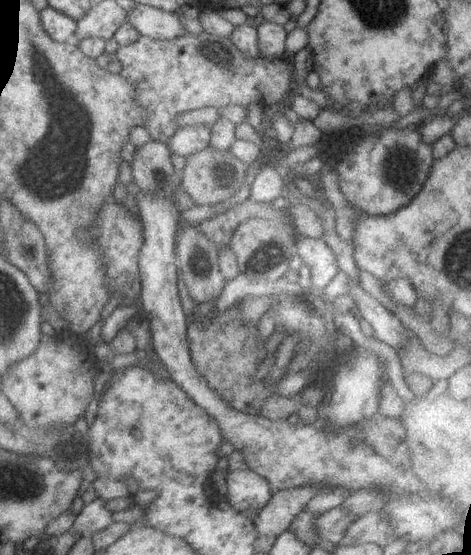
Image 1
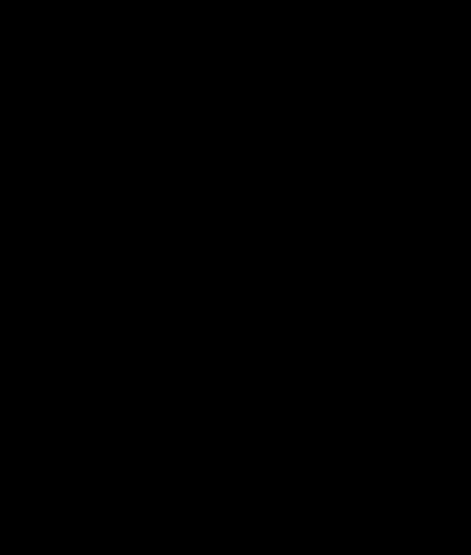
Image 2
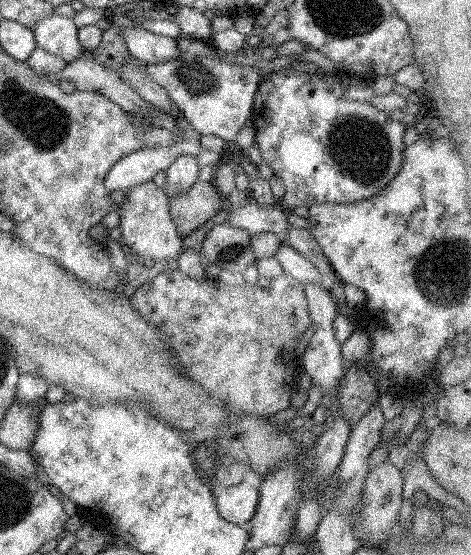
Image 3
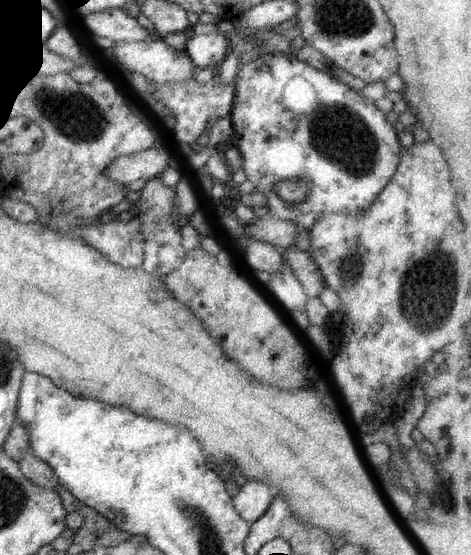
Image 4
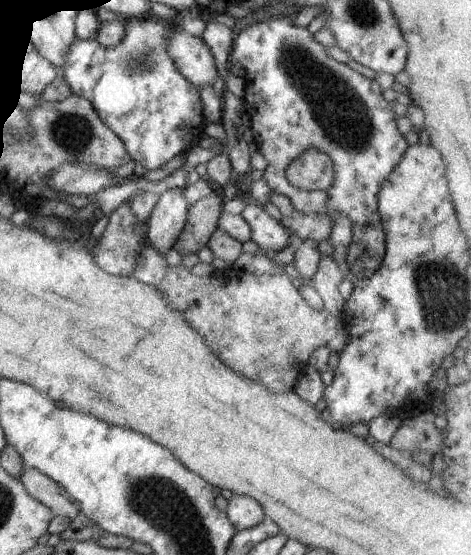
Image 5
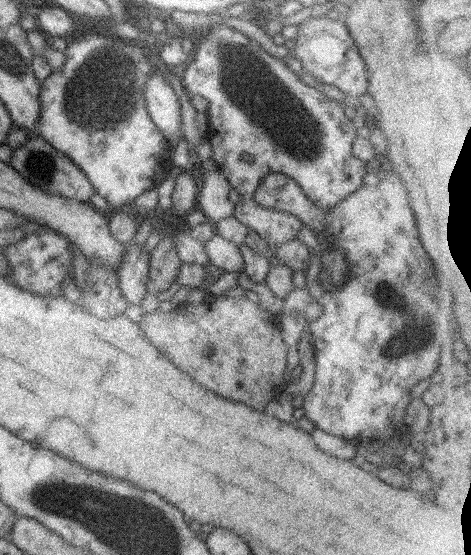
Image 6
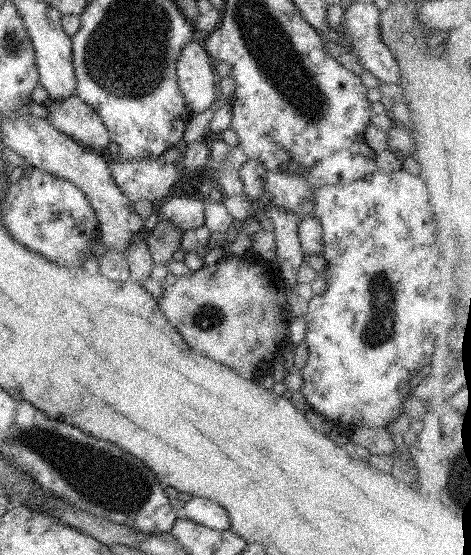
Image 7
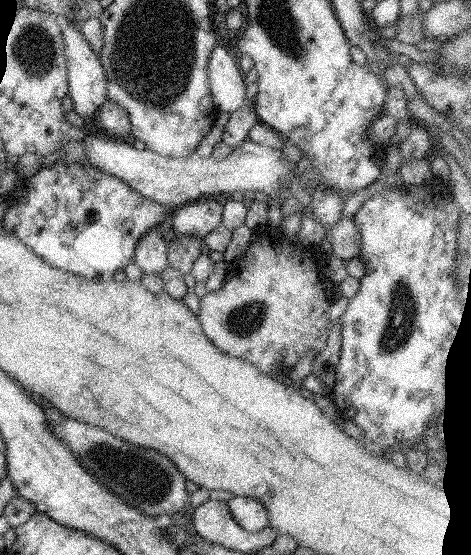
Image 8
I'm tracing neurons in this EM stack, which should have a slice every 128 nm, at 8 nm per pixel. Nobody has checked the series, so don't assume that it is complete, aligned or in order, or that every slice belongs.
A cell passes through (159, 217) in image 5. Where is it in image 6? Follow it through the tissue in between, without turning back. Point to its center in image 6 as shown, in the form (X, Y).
(133, 276)

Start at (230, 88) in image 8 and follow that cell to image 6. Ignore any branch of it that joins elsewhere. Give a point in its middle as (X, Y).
(164, 106)

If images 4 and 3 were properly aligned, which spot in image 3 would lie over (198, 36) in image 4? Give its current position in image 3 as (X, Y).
(211, 28)

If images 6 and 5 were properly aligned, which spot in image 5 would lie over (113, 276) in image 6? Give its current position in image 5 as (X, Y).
(145, 241)

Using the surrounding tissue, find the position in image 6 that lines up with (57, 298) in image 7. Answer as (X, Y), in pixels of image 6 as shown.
(60, 347)

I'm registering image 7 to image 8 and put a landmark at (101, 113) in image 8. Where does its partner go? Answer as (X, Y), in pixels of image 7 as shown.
(76, 110)

